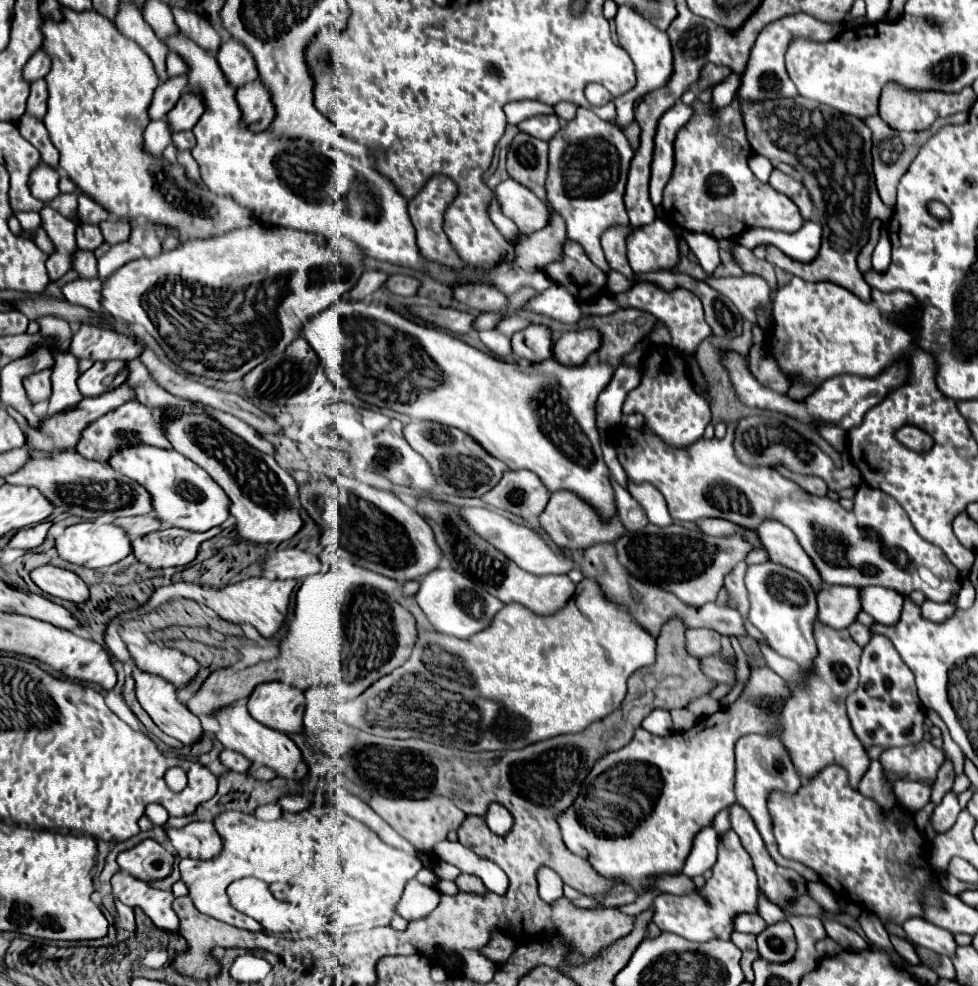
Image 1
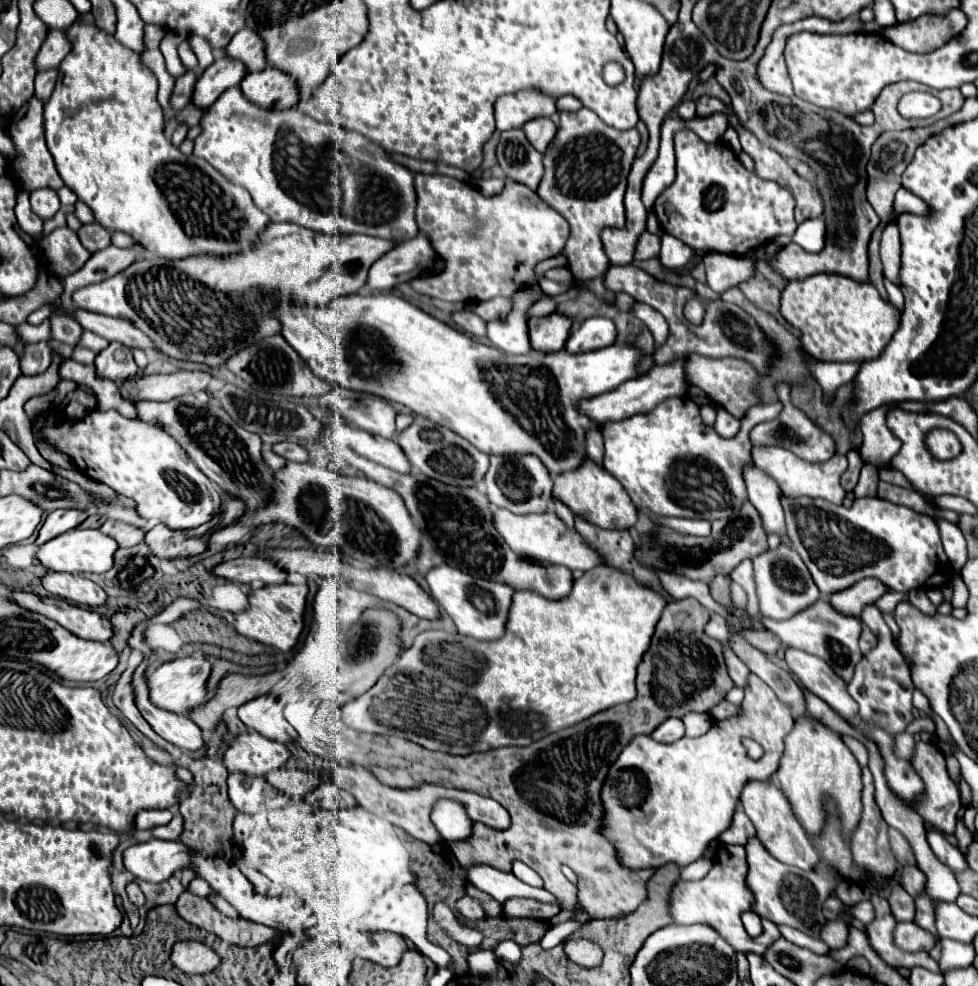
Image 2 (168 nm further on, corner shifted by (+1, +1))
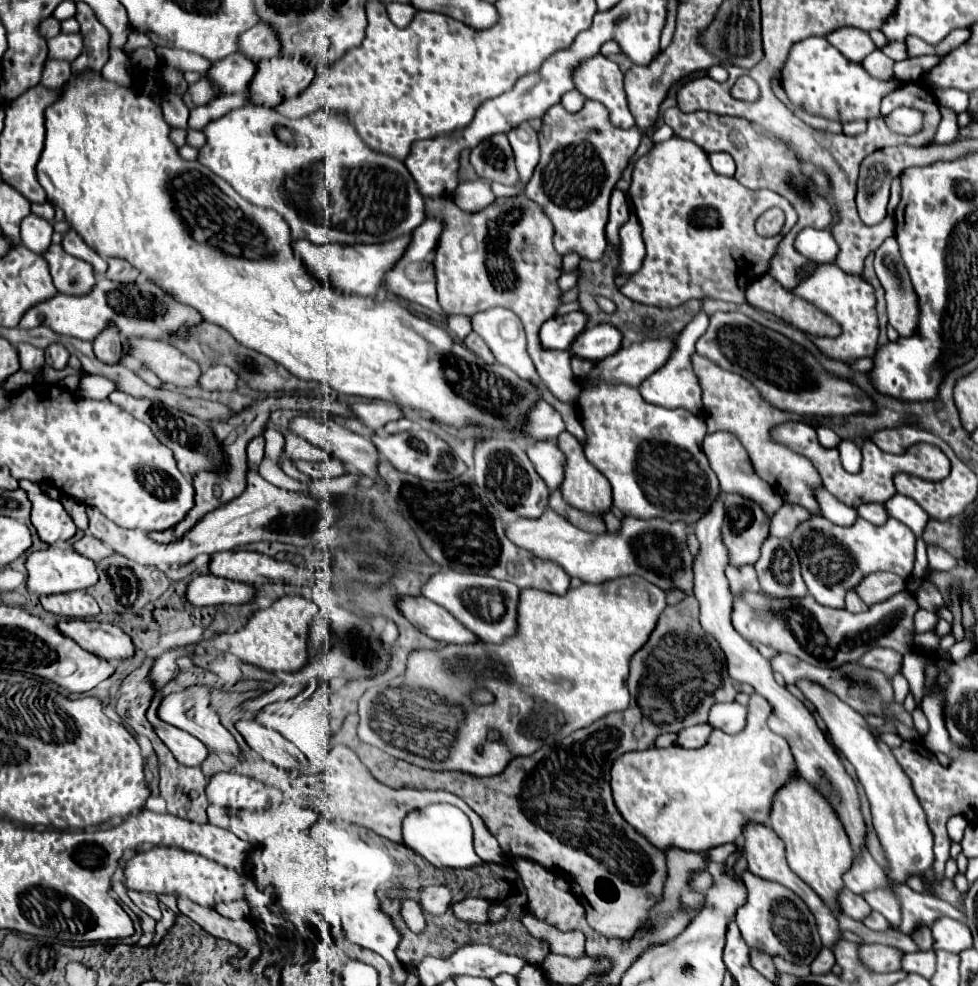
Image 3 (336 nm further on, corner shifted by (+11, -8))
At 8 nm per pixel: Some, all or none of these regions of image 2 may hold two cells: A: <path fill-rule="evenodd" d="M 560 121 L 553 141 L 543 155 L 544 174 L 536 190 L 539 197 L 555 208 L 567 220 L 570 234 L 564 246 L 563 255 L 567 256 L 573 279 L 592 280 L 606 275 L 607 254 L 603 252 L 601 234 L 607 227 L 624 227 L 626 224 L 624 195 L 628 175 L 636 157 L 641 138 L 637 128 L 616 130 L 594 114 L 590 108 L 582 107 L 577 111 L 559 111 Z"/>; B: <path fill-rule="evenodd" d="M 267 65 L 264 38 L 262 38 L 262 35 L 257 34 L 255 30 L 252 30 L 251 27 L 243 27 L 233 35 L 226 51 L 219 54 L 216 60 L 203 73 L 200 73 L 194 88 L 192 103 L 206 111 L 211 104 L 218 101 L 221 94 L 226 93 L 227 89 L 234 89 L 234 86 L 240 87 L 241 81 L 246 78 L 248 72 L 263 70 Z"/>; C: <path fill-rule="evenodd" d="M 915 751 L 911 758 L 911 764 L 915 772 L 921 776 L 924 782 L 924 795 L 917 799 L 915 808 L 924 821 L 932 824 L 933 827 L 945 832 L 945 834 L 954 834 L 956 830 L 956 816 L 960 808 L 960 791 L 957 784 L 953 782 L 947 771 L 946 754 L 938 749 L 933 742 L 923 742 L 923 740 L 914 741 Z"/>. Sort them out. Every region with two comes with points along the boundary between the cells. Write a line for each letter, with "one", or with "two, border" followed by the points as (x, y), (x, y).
A: one
B: two, border (223, 54), (229, 54), (238, 58), (248, 71)
C: one

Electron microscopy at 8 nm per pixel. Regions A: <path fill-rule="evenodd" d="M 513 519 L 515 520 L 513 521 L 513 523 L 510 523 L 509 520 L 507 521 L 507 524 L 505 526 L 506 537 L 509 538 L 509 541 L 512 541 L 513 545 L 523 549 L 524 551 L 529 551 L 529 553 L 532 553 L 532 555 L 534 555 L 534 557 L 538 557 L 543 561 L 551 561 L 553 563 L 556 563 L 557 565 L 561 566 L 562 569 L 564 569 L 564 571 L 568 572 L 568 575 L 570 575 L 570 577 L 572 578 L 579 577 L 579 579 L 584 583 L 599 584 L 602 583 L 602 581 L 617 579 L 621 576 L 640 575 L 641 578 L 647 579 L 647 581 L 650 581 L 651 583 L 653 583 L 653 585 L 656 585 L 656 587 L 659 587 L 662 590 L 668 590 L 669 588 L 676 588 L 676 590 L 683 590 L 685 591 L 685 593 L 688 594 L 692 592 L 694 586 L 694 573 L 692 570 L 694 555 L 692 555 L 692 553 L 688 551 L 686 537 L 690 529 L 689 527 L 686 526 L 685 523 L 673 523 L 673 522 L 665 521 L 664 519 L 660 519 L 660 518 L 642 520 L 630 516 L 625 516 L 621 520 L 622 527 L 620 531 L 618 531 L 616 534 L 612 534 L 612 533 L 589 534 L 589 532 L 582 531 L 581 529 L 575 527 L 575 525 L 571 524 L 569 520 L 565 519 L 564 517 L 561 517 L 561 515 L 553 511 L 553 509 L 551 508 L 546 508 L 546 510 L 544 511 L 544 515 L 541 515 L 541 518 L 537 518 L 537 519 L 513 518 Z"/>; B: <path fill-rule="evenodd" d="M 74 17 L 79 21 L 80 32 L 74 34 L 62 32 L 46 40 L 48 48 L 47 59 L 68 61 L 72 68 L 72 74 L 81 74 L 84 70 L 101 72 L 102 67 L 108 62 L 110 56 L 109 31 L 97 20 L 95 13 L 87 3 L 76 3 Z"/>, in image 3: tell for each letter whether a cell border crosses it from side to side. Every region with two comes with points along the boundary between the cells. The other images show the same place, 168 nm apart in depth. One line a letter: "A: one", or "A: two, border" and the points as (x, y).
A: one
B: two, border (80, 32), (83, 45), (80, 53), (70, 64)

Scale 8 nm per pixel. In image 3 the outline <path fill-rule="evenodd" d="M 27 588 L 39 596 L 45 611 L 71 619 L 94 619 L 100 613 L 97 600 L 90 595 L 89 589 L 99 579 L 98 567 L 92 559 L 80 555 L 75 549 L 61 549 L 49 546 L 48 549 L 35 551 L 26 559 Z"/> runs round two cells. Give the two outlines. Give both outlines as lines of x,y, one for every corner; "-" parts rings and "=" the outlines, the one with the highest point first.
49,546
48,549
35,551
26,559
27,588
37,596
61,594
75,590
89,591
99,579
98,567
92,559
80,555
75,549
61,549
=
86,590
39,596
45,611
71,619
94,619
100,613
97,600

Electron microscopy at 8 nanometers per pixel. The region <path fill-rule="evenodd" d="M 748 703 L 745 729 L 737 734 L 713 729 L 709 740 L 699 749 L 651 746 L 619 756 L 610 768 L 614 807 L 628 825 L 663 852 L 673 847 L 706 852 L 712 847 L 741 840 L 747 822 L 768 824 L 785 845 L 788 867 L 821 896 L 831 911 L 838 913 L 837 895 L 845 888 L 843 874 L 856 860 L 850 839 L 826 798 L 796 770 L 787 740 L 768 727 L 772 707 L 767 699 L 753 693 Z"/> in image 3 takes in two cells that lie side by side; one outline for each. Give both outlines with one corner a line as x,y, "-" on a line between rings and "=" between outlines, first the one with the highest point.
753,693
749,697
749,704
746,705
746,726
743,731
737,734
727,734
719,729
713,729
709,736
709,740
703,744
699,749
687,749
686,747
680,747
672,745
666,748
656,748
651,746
650,749
640,751
630,751
624,753
614,761
610,768
610,792
613,797
614,807
617,808
617,812
620,812
621,818
625,822
633,826
633,829
640,833
641,836
645,836
645,839
649,840
659,851
666,852
669,848
678,848
682,851
692,852
706,852
712,847
719,847
719,845
725,845
727,843
733,843
742,839
742,830
747,822
755,822
761,824
768,824
769,814
771,812
772,799
776,794
776,791
785,783
789,782
791,776
797,771
796,762
793,758
792,751
787,744
787,740
781,735
774,733
770,727
768,727
768,717
771,714
772,707
765,697
757,693
=
796,771
789,782
776,791
768,826
785,845
788,867
821,896
831,911
838,913
837,895
845,888
843,874
855,862
856,856
841,819
826,798

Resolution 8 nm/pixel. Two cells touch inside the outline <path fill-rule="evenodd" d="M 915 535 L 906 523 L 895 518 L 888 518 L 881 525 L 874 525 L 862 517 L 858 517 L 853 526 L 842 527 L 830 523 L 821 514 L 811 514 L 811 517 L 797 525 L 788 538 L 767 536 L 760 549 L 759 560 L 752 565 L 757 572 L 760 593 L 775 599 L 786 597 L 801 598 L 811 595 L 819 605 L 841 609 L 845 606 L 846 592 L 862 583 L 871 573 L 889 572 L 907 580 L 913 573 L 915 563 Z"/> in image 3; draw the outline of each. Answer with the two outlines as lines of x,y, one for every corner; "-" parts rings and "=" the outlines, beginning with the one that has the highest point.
811,514
809,519
797,525
788,539
799,558
808,595
824,607
844,608
846,592
861,584
871,573
894,573
905,580
913,573
916,538
906,523
895,518
888,518
881,525
874,525
858,517
853,526
842,527
830,523
821,514
=
767,536
759,560
752,565
757,572
760,593
775,599
808,595
800,562
788,538

